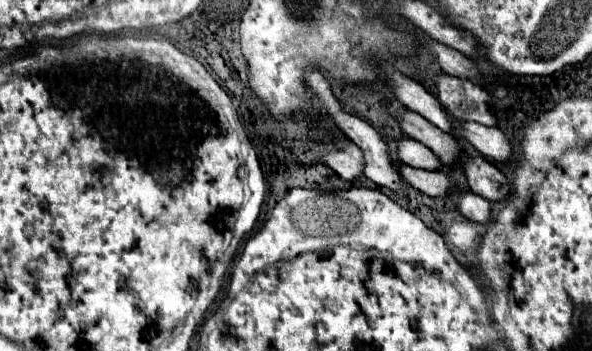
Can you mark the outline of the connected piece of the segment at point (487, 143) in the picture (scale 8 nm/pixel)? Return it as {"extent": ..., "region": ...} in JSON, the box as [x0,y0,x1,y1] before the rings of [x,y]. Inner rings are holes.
{"extent":[459,122,511,162],"region":[[[463,122],[463,126],[459,126],[459,136],[463,140],[467,140],[469,144],[473,144],[483,156],[495,158],[499,162],[503,162],[511,156],[511,146],[509,146],[507,138],[495,126],[489,128],[489,126],[477,124],[477,122]]]}

